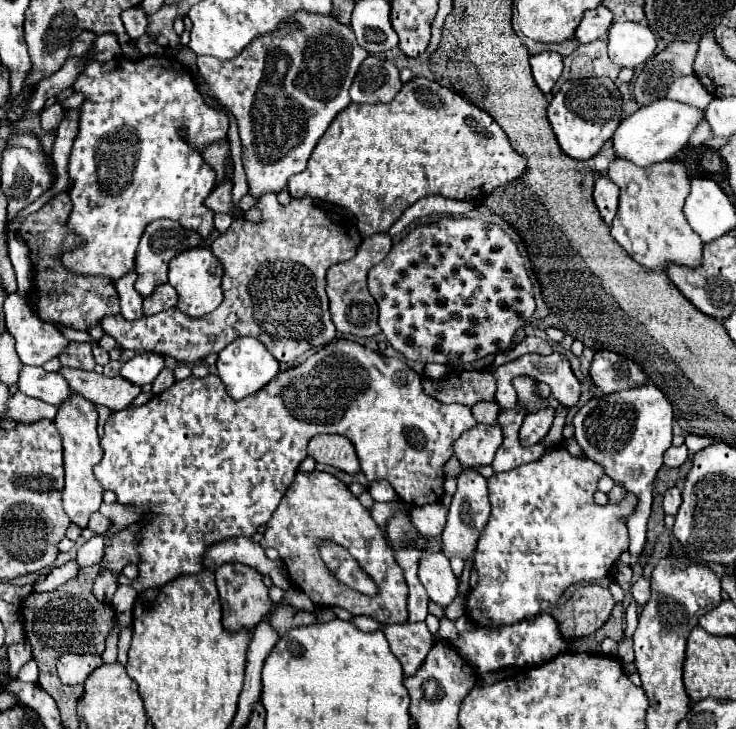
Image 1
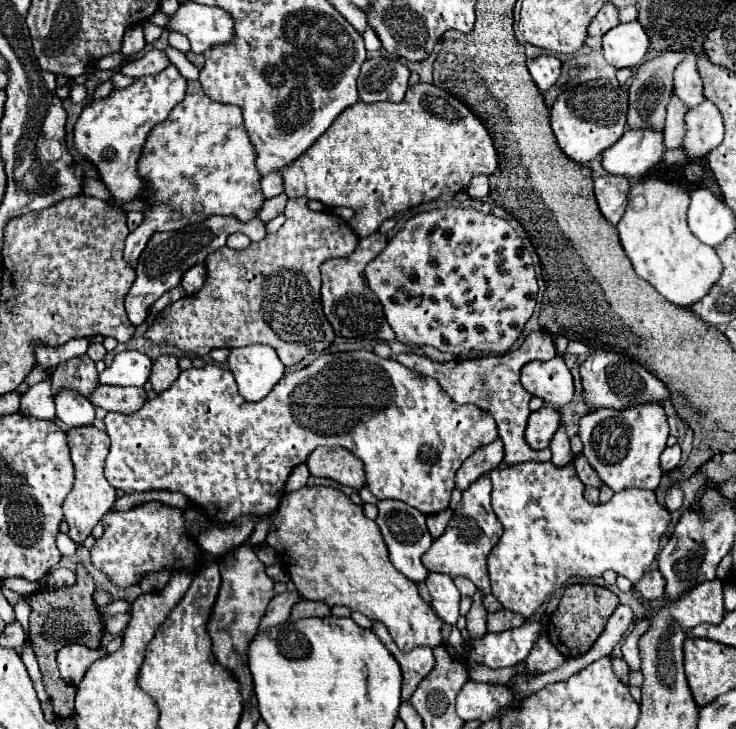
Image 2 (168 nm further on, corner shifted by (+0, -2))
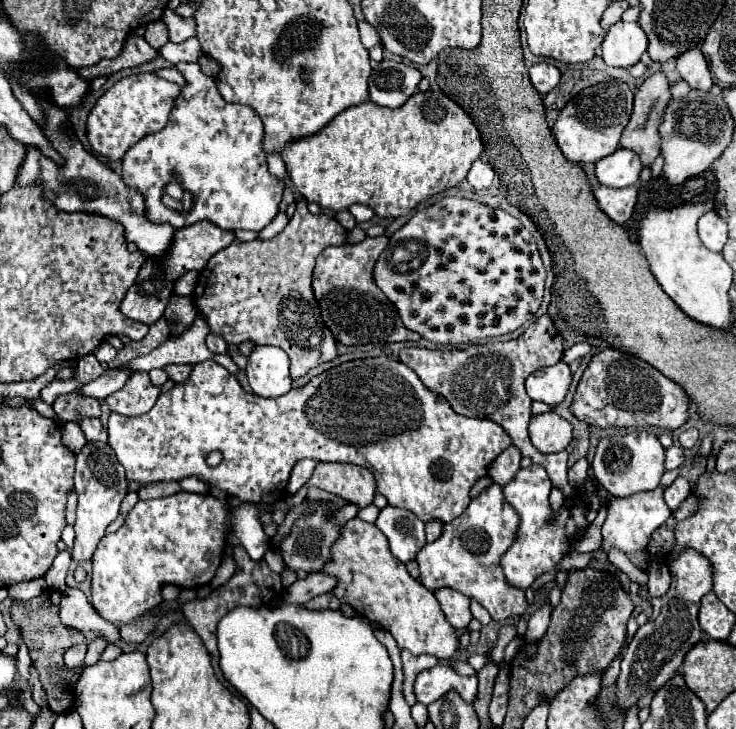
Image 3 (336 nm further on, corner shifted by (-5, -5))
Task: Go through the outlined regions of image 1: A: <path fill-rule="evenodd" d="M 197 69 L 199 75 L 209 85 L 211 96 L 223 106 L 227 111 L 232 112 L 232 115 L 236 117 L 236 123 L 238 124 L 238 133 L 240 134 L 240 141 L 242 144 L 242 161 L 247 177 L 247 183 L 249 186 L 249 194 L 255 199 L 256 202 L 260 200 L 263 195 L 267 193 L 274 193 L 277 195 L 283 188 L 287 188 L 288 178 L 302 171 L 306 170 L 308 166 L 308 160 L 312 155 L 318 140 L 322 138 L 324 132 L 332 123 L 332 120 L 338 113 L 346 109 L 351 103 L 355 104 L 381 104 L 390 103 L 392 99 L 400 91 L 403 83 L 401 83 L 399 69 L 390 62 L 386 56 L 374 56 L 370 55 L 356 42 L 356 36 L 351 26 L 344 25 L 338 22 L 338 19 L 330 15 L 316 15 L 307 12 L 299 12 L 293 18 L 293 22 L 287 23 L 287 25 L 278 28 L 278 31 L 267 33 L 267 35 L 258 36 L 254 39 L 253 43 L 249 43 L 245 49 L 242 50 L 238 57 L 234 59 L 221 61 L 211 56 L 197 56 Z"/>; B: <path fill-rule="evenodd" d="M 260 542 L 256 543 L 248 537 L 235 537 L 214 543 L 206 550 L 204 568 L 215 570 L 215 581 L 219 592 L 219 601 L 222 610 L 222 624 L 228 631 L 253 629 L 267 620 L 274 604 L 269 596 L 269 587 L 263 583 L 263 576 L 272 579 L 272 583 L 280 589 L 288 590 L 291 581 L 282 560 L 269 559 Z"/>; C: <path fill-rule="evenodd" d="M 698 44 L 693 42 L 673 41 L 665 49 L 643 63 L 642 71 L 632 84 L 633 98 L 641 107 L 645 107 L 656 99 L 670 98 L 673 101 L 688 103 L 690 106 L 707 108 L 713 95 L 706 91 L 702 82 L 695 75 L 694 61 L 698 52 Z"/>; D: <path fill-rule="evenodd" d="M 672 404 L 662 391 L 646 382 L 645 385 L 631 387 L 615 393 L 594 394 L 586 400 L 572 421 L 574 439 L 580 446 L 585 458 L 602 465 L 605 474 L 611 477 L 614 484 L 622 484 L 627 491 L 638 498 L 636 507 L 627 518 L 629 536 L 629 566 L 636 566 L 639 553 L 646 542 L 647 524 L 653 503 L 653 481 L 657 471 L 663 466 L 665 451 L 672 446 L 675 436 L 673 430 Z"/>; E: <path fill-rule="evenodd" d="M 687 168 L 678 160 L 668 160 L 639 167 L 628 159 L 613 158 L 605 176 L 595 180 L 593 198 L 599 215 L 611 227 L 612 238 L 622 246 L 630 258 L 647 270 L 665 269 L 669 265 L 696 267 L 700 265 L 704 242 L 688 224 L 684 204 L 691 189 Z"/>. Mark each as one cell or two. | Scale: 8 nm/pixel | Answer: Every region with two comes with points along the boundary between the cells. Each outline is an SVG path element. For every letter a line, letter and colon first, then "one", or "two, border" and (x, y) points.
A: two, border (369, 54), (358, 65), (349, 86), (348, 96), (351, 102)
B: two, border (215, 570), (224, 562), (232, 561), (241, 562), (263, 575)
C: two, border (694, 74), (679, 76), (667, 88), (665, 96)
D: one
E: two, border (605, 176), (618, 188), (618, 205), (609, 225)

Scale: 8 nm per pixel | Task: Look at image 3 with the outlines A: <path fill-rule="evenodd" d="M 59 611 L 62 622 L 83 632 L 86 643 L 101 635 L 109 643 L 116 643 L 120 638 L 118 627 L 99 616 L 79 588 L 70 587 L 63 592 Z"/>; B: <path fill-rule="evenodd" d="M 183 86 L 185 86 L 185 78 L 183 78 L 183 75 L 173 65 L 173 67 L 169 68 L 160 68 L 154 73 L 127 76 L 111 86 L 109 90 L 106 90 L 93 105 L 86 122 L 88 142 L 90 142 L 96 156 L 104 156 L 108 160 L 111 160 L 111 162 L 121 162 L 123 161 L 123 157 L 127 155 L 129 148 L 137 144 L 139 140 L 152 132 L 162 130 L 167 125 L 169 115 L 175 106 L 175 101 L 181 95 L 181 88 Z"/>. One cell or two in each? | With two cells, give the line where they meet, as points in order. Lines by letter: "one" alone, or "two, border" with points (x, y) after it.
A: one
B: two, border (153, 73), (173, 81), (180, 88)

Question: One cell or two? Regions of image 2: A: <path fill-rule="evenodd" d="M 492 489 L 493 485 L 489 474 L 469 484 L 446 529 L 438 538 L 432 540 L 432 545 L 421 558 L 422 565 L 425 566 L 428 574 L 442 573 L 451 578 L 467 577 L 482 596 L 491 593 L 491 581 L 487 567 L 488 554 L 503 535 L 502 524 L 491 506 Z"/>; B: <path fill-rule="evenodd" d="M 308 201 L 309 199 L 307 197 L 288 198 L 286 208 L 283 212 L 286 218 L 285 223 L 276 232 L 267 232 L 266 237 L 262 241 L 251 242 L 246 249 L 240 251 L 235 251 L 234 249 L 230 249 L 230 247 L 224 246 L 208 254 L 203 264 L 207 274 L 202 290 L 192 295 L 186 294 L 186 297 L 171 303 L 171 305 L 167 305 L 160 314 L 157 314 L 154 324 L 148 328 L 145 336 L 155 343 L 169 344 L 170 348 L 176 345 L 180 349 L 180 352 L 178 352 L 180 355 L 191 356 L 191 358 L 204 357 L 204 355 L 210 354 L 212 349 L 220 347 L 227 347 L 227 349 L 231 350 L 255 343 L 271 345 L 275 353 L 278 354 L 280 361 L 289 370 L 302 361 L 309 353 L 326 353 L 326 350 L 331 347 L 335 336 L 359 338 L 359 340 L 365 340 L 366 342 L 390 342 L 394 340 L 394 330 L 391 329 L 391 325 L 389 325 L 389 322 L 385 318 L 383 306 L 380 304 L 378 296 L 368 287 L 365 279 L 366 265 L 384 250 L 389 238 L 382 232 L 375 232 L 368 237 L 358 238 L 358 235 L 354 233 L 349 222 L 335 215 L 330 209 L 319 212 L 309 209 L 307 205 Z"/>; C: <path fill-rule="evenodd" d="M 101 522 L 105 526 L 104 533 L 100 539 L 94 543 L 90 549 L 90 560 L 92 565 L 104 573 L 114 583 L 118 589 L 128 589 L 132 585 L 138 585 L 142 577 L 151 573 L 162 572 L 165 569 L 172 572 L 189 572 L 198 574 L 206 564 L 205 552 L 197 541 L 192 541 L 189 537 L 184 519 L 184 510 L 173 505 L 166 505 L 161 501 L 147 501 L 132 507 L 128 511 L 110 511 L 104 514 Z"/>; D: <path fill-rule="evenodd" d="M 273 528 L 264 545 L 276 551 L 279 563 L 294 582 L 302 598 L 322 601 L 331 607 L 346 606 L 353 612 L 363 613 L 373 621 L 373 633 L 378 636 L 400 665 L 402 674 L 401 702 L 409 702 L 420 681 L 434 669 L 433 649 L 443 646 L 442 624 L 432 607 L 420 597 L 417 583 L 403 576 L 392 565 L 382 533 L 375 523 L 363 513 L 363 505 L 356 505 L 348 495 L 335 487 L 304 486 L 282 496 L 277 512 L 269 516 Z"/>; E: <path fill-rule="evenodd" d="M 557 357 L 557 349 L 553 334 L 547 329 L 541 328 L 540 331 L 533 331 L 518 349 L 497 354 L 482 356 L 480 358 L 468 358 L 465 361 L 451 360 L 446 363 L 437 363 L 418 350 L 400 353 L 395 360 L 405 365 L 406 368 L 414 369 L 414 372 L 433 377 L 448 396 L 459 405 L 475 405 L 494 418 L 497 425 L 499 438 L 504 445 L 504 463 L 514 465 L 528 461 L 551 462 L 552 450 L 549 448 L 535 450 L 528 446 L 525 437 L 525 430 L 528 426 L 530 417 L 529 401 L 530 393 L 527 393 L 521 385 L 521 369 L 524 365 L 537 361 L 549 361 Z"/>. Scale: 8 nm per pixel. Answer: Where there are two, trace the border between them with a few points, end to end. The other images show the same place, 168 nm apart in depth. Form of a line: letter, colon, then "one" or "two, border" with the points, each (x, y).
A: one
B: two, border (359, 238), (349, 254), (329, 258), (319, 268), (321, 306), (335, 335)
C: one
D: two, border (373, 622), (381, 622), (393, 642), (405, 652), (418, 646), (428, 646), (432, 650)
E: one

